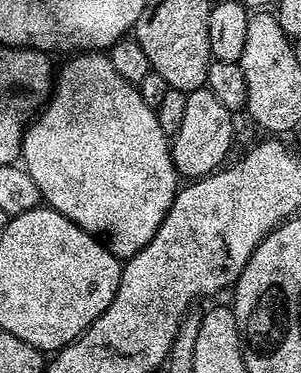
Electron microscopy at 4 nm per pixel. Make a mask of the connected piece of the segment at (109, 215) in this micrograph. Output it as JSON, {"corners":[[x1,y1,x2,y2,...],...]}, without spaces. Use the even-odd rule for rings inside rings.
{"corners":[[78,53,61,68,56,71,54,90,50,92,50,97,46,101,45,107,38,112,36,118,27,126,26,132,22,134,22,149,20,152,21,166,25,167,28,177,36,181,36,189,40,189,45,206,58,211,64,217,68,217,80,229,87,231,89,235,96,239,101,239,103,245,107,247,119,261,131,259,152,237,156,237,156,229,164,221,168,209,172,205,175,195,180,190,180,176,174,170,174,158,170,155,171,140,160,129,160,121,155,108,144,105,144,97,140,97,137,86,128,81,124,81,116,69,112,69,112,61,106,53]]}

